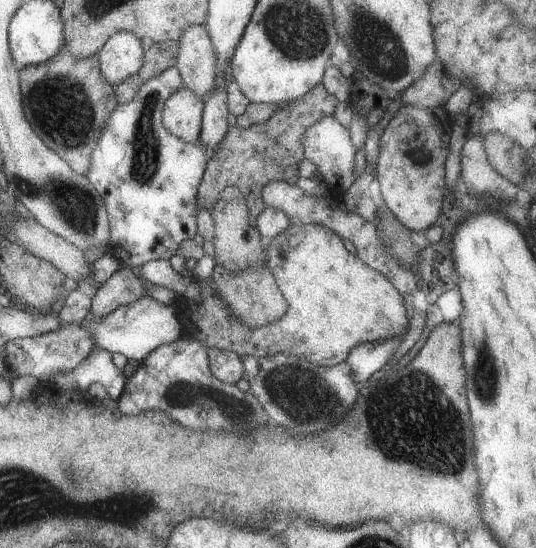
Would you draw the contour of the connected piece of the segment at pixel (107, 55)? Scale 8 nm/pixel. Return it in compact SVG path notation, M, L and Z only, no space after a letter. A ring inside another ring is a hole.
M121 30L109 36L95 54L103 80L114 87L121 84L125 78L137 75L143 64L145 49L144 42L131 32Z

